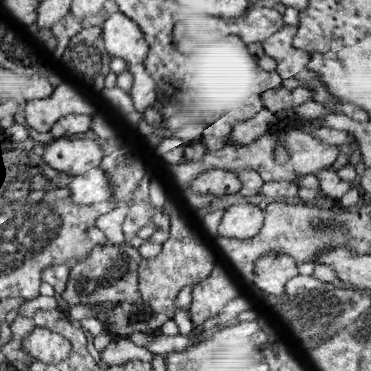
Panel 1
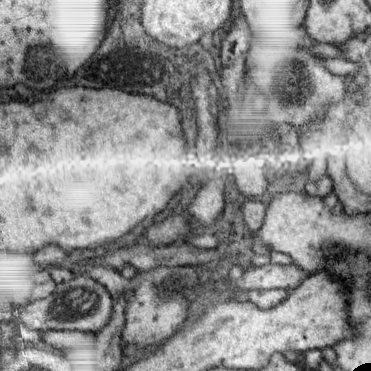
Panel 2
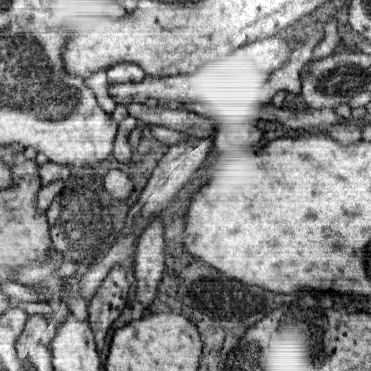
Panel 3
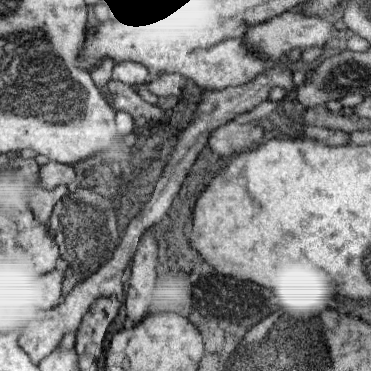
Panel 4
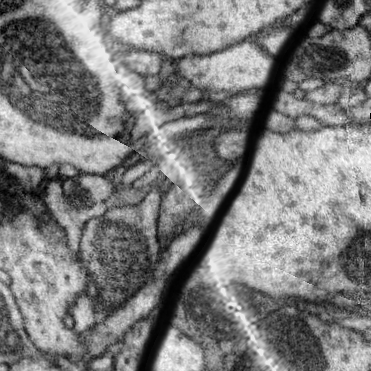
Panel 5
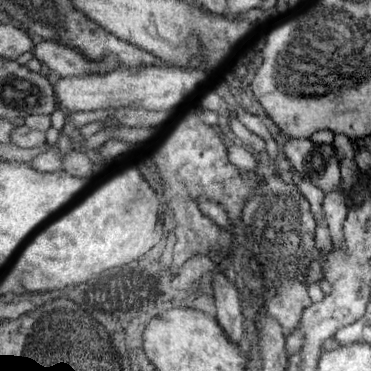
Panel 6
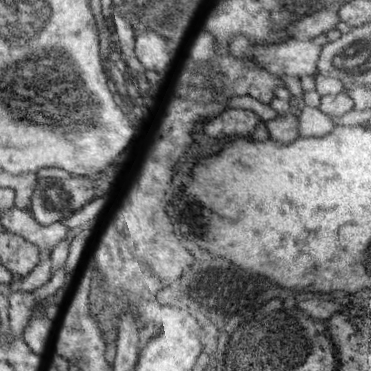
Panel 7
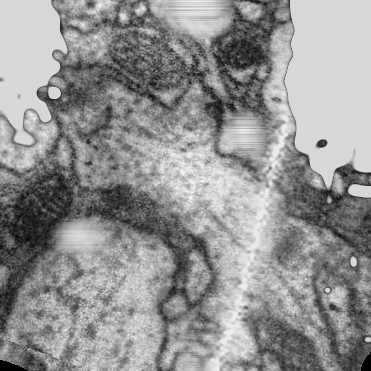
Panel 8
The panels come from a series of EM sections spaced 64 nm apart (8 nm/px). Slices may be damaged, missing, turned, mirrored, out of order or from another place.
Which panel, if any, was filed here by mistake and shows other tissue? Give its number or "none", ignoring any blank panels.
1

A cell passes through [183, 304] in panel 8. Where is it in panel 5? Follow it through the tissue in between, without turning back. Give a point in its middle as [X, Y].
[278, 123]

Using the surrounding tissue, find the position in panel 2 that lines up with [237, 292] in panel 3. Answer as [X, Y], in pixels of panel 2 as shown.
[112, 79]

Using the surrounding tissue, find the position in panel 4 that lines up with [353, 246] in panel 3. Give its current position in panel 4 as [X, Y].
[348, 247]

